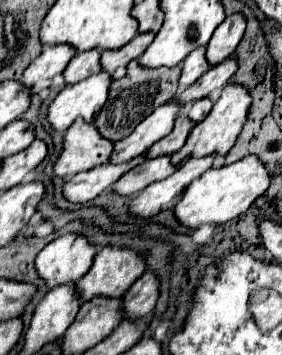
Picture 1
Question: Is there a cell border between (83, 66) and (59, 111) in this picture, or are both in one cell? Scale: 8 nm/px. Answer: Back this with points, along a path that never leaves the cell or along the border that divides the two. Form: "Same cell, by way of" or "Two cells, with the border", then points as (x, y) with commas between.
Two cells, with the border (67, 85), (77, 84), (82, 80), (88, 79), (90, 76), (95, 76), (96, 74), (99, 74), (103, 69)

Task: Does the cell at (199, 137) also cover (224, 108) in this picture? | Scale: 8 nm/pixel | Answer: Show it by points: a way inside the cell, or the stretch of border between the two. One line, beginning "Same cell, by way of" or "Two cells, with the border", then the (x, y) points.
Same cell, by way of (211, 123)

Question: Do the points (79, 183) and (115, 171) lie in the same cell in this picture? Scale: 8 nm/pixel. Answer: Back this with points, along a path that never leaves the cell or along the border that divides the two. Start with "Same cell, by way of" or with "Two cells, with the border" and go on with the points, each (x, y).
Same cell, by way of (90, 191)

